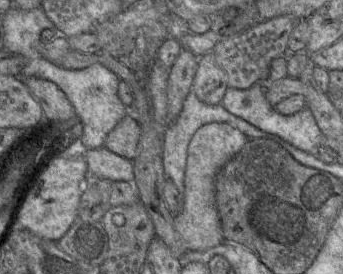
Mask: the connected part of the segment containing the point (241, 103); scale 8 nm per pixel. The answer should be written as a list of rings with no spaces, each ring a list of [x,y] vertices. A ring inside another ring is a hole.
[[[261,84],[248,89],[228,87],[221,104],[232,114],[244,119],[258,129],[279,136],[284,141],[303,151],[315,154],[322,145],[323,134],[308,106],[293,115],[282,115],[272,108]]]

